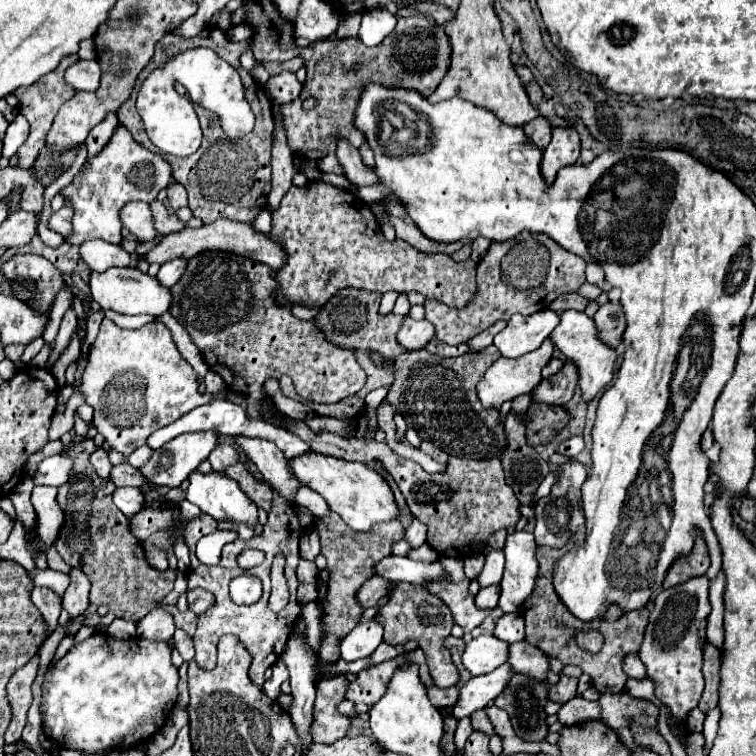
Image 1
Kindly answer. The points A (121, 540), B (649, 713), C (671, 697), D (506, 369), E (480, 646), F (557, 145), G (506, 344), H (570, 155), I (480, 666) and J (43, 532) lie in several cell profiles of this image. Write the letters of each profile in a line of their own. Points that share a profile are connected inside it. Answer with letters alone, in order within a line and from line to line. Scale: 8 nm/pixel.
A
B
C
D
E I
F H
G
J

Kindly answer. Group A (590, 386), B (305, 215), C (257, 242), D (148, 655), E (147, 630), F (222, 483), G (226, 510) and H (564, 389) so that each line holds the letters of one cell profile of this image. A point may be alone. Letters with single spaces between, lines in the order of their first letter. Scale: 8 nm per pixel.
A
B
C
D
E
F G
H

